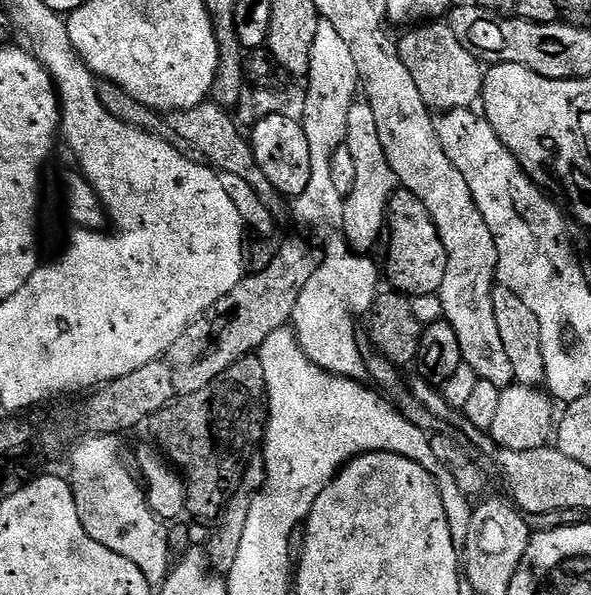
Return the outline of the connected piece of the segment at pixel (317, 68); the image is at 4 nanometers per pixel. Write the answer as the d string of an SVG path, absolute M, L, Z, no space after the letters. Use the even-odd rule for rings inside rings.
M336 30L321 32L315 37L314 49L311 52L311 68L308 70L306 78L308 92L300 120L310 147L310 184L306 186L306 191L297 195L292 212L304 224L339 229L344 221L345 199L335 189L332 181L331 162L334 152L347 143L349 108L356 101L360 88L360 73L350 46Z

